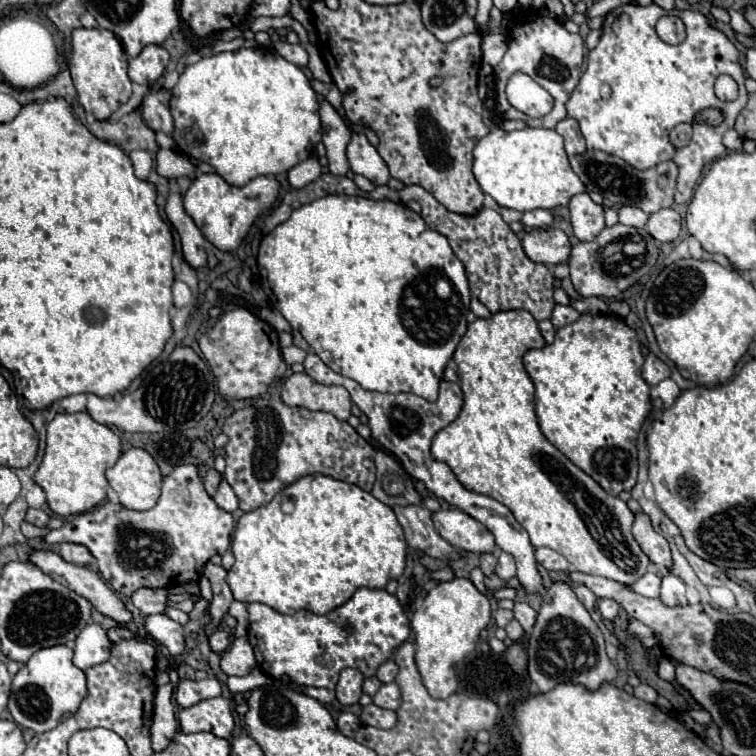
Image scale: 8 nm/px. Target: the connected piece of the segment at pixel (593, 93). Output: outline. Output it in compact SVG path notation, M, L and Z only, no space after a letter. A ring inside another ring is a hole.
M623 4L605 16L603 36L587 56L587 68L567 100L567 114L579 122L587 150L603 150L611 156L619 156L639 170L673 160L679 166L675 202L685 204L691 200L703 168L727 152L721 138L733 128L739 112L747 104L747 90L739 50L721 30L711 26L705 14L699 10L671 12L679 16L687 28L685 42L677 46L665 44L655 32L657 20L665 14L669 12L657 4L645 8L639 4ZM719 74L729 74L739 84L739 98L735 102L721 102L715 96L713 84ZM603 84L611 88L609 98L601 96ZM711 106L725 112L725 122L717 128L693 126L691 142L683 148L675 148L669 140L673 126L691 122L695 112Z

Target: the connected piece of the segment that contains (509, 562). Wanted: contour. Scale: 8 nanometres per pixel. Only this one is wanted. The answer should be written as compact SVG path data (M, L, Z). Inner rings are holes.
M501 552L501 554L499 554L499 564L497 564L497 568L495 568L495 574L497 574L501 580L505 580L505 582L515 576L515 560L513 560L511 554L507 554L507 552Z

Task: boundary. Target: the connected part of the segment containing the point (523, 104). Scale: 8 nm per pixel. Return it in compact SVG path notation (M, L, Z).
M521 72L511 76L511 80L507 82L507 100L513 108L531 118L539 118L553 108L551 94Z

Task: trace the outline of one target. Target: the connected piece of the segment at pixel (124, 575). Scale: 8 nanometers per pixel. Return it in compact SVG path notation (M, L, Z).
M181 464L163 478L163 494L159 502L145 512L129 510L121 504L103 502L95 510L77 514L65 522L63 528L51 530L43 540L47 544L61 544L61 542L77 542L89 548L89 552L97 558L97 566L105 582L119 594L131 596L139 588L173 588L179 584L197 582L203 574L203 566L215 554L223 556L231 544L235 520L233 514L223 512L215 500L205 492L203 480L195 464Z

